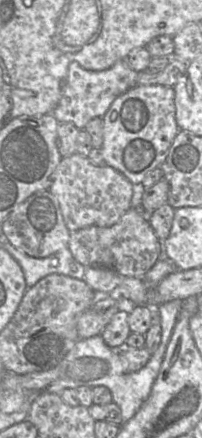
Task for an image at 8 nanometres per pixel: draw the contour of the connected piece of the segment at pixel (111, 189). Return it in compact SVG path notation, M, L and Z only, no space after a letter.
M79 153L62 157L52 175L49 191L57 198L70 231L89 226L109 227L117 223L132 207L137 186L109 165L95 165Z

